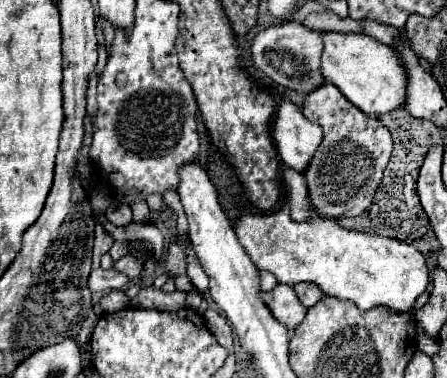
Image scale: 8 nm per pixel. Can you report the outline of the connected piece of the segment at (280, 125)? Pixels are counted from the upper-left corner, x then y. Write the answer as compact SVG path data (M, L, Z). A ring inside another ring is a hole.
M281 96L271 124L271 138L279 158L297 172L303 172L319 146L321 136L321 126L309 122L289 98Z

